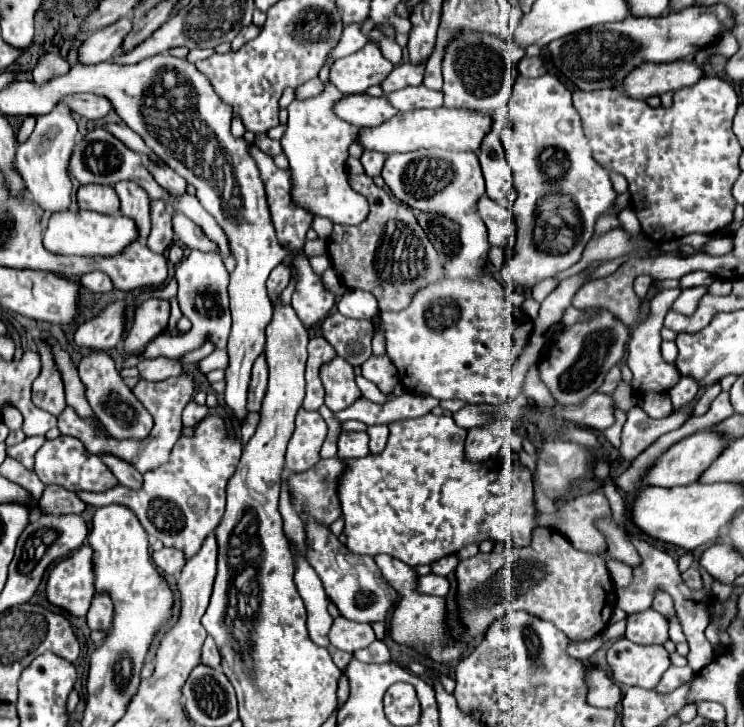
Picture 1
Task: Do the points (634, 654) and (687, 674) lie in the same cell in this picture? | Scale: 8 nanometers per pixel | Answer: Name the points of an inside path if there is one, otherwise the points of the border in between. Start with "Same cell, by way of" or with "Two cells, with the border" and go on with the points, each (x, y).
Two cells, with the border (656, 689), (656, 686), (660, 683), (660, 680), (664, 675), (664, 672), (671, 665)

